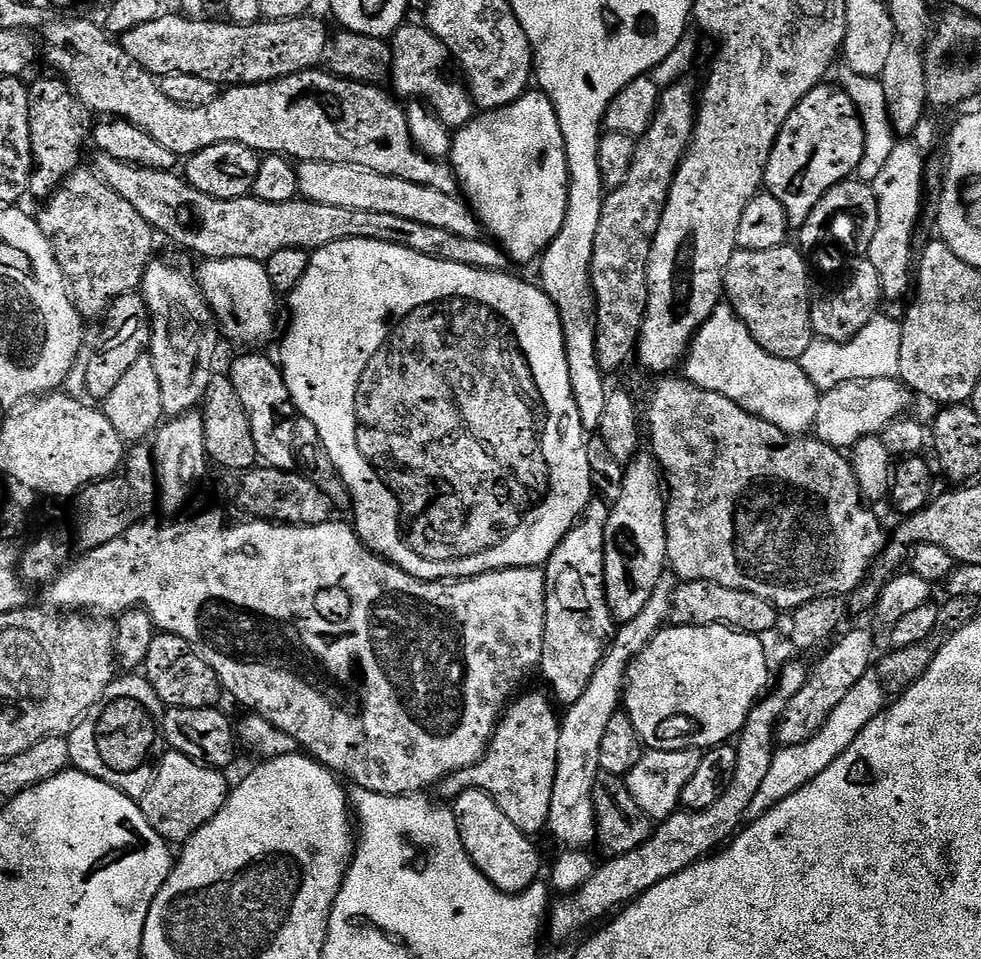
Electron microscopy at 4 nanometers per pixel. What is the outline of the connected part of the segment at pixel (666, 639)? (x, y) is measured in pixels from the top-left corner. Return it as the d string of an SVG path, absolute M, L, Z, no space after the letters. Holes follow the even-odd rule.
M676 624L675 626L665 626L657 632L656 636L650 641L640 655L629 665L626 673L626 691L622 696L622 704L628 707L628 716L632 719L631 731L637 732L641 740L651 751L658 750L686 750L694 748L697 750L711 750L717 746L727 745L728 739L739 737L744 731L744 724L748 721L748 716L752 709L756 707L758 701L765 695L764 687L768 684L768 652L764 649L764 644L759 635L751 632L741 632L738 628L730 628L727 624ZM666 718L676 720L680 726L680 734L668 736L664 733Z

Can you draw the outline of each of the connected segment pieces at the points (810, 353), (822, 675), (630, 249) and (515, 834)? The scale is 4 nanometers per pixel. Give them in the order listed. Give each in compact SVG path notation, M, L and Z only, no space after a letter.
M878 314L853 340L848 340L844 344L813 338L810 347L806 349L806 354L802 354L798 362L800 369L814 382L814 386L821 390L845 384L848 380L897 379L900 374L904 329L899 319L891 320L884 315Z
M864 628L848 633L809 675L808 684L788 703L784 719L778 725L781 745L791 746L809 740L827 722L834 710L864 676L869 675L872 655L876 652L876 640Z
M676 82L663 89L660 110L656 114L656 121L653 122L650 130L645 136L639 137L636 146L636 157L632 160L632 168L628 171L628 176L622 182L622 186L611 189L604 200L602 222L598 224L598 238L594 244L592 282L596 285L596 304L598 307L598 323L600 326L600 334L598 336L598 360L600 362L600 368L603 369L606 374L612 374L612 372L618 371L619 368L631 358L631 356L633 359L634 353L637 351L640 343L640 331L644 325L644 318L648 315L648 263L650 262L650 254L652 253L652 243L658 234L658 226L662 222L662 214L664 213L664 207L668 201L668 195L672 189L672 183L676 177L676 172L680 169L680 163L684 161L684 155L688 153L688 145L691 144L696 130L698 100L697 97L692 97L691 86L684 83L688 82Z
M479 788L466 790L462 795L455 797L454 808L458 813L460 821L460 837L468 857L476 864L477 870L498 890L503 892L517 893L524 892L534 883L541 879L540 876L540 852L532 845L533 837L529 833L518 830L514 822L502 811L500 805L486 792Z

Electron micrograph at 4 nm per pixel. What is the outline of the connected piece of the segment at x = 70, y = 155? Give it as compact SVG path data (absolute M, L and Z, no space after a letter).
M64 78L55 79L31 81L28 90L34 159L30 192L31 195L36 195L40 202L47 201L67 176L81 167L80 151L84 148L84 135L87 132L89 135L90 132L90 124L88 128L87 122L84 121L86 109L71 83Z

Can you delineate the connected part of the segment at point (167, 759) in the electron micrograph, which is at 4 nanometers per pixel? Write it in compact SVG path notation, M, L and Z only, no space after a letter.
M165 751L156 765L156 777L146 790L144 799L139 801L144 816L154 830L169 842L186 842L202 826L206 826L224 808L230 795L230 783L219 768L199 764L181 752Z

